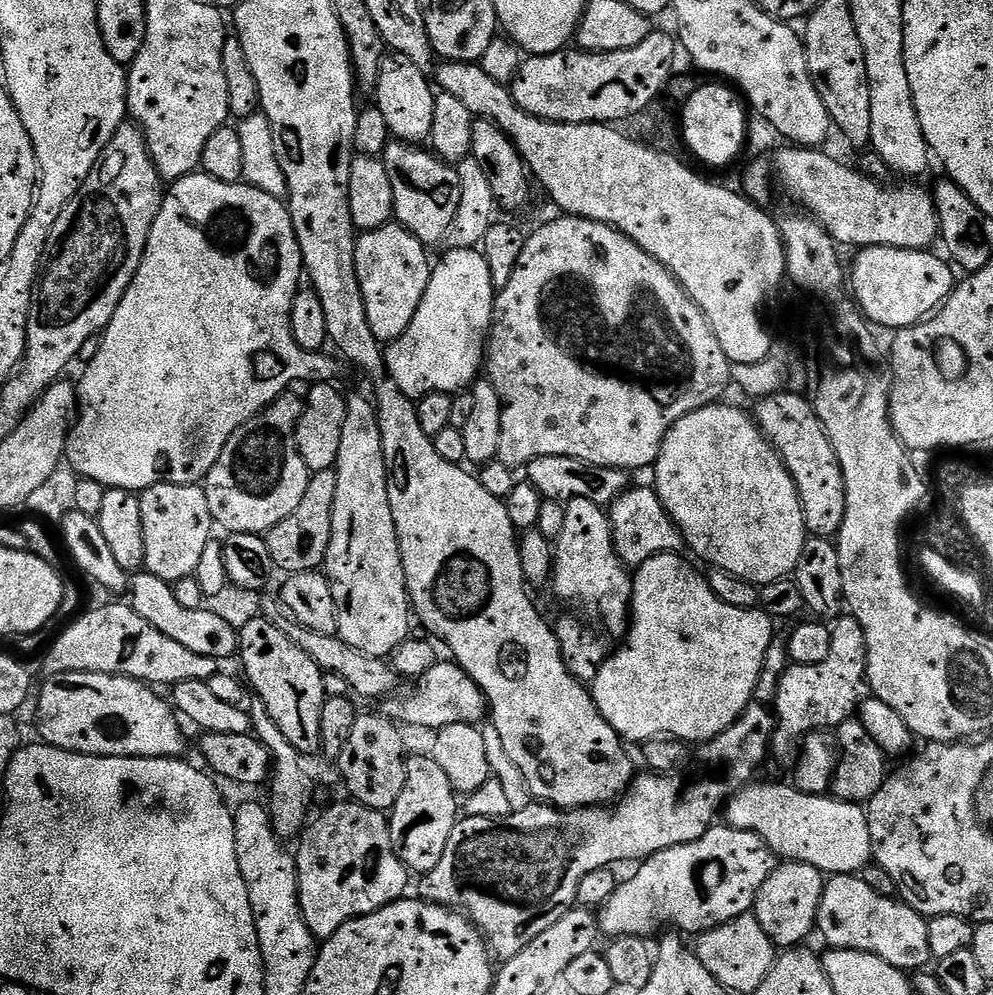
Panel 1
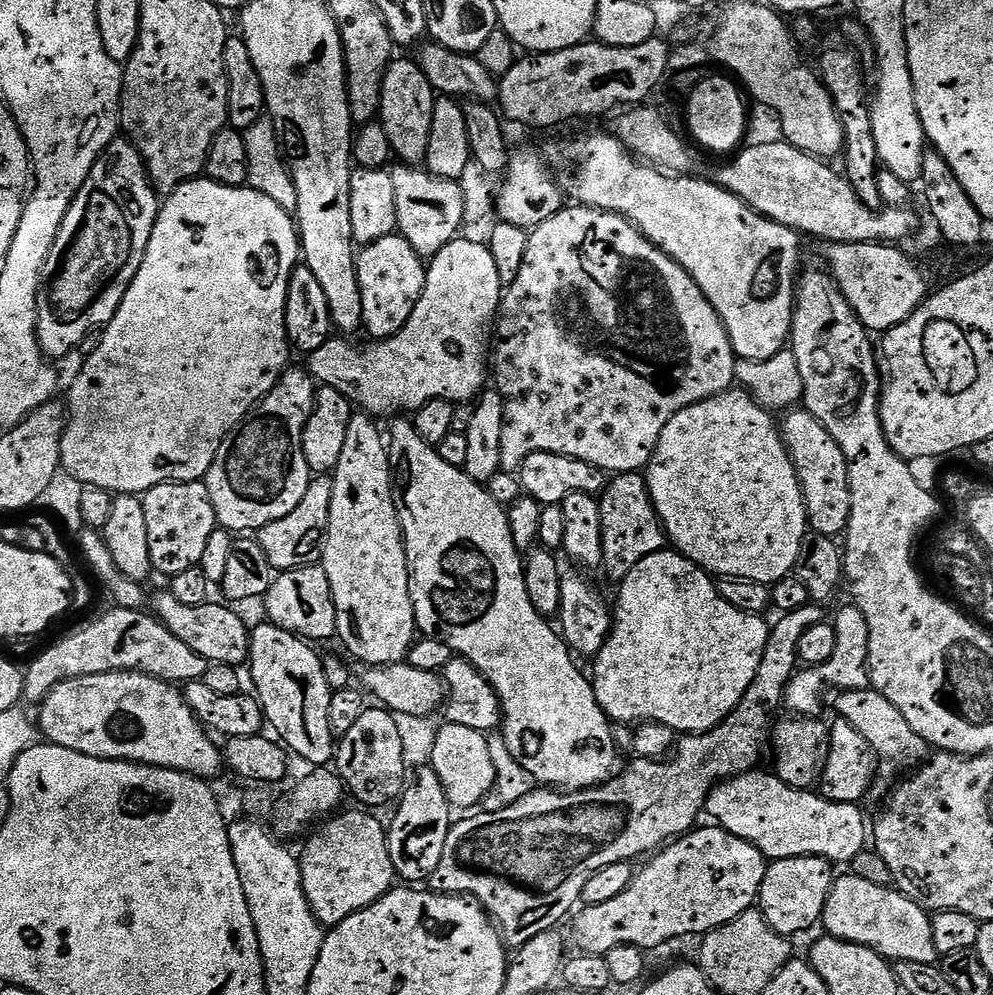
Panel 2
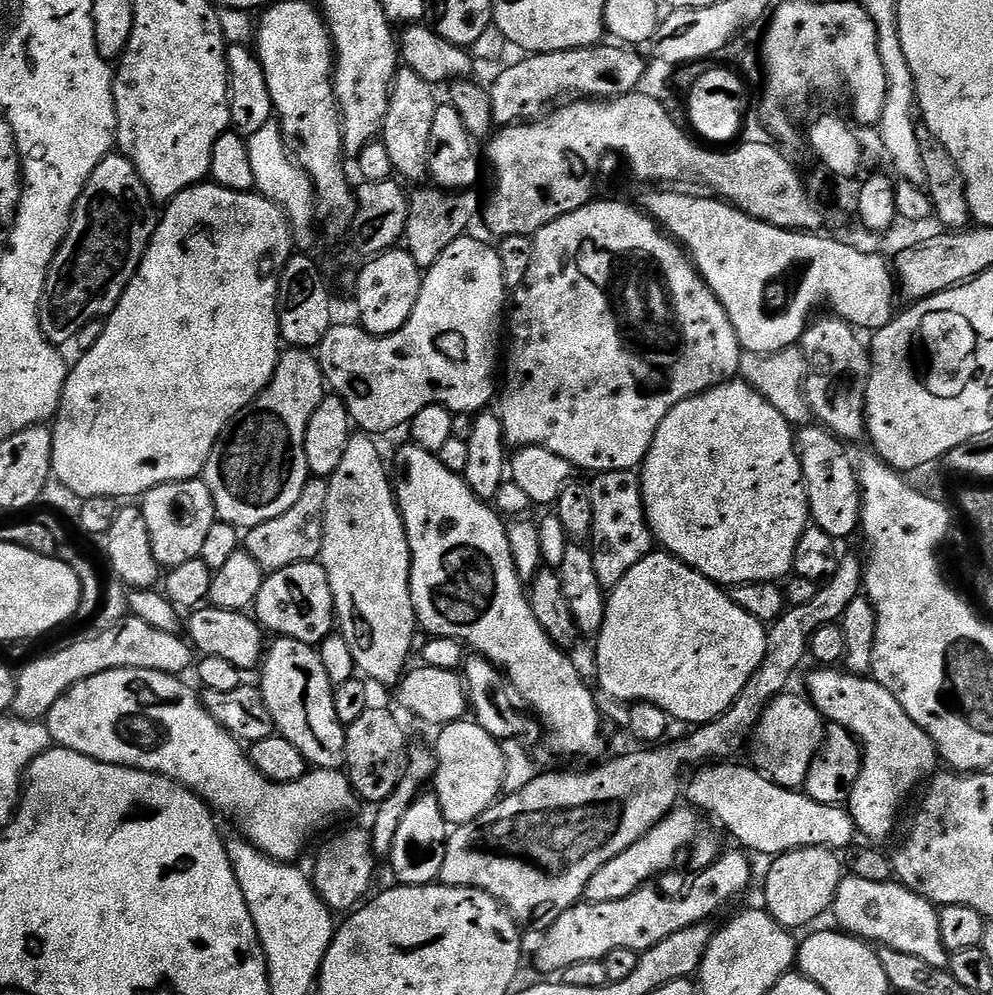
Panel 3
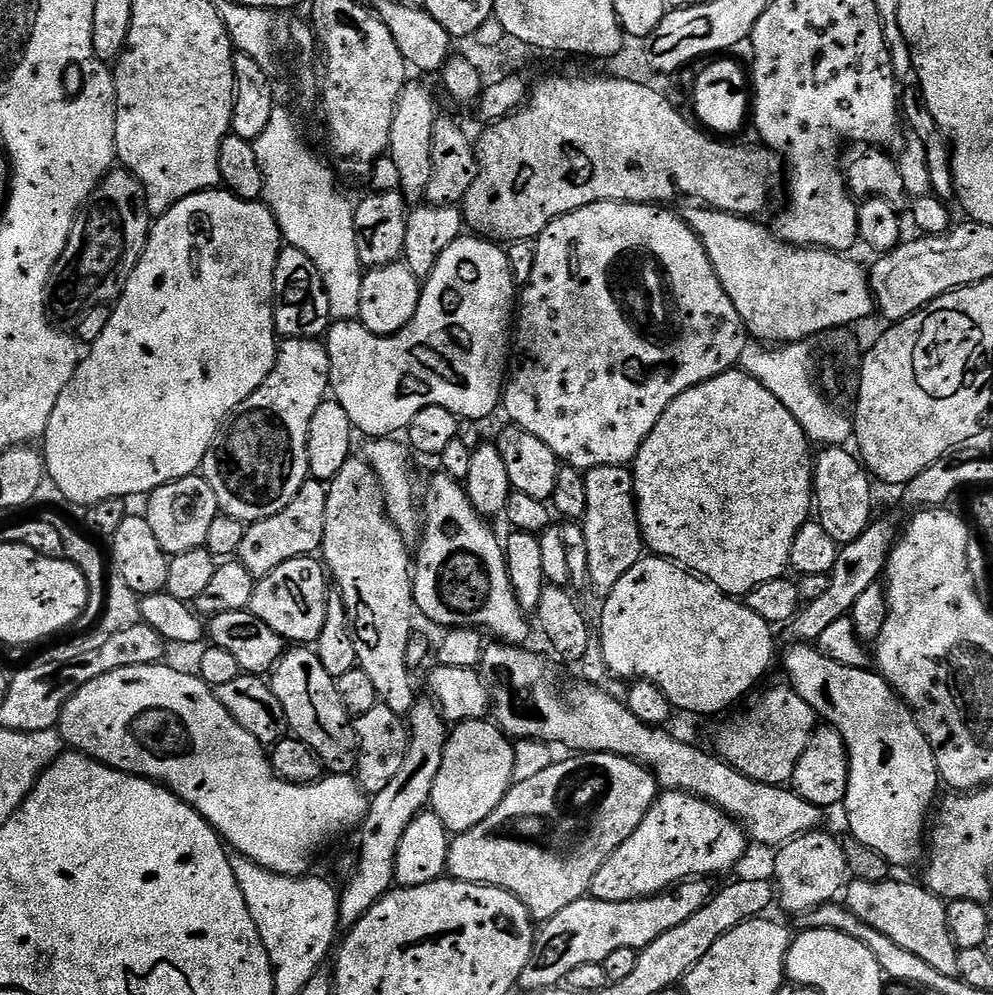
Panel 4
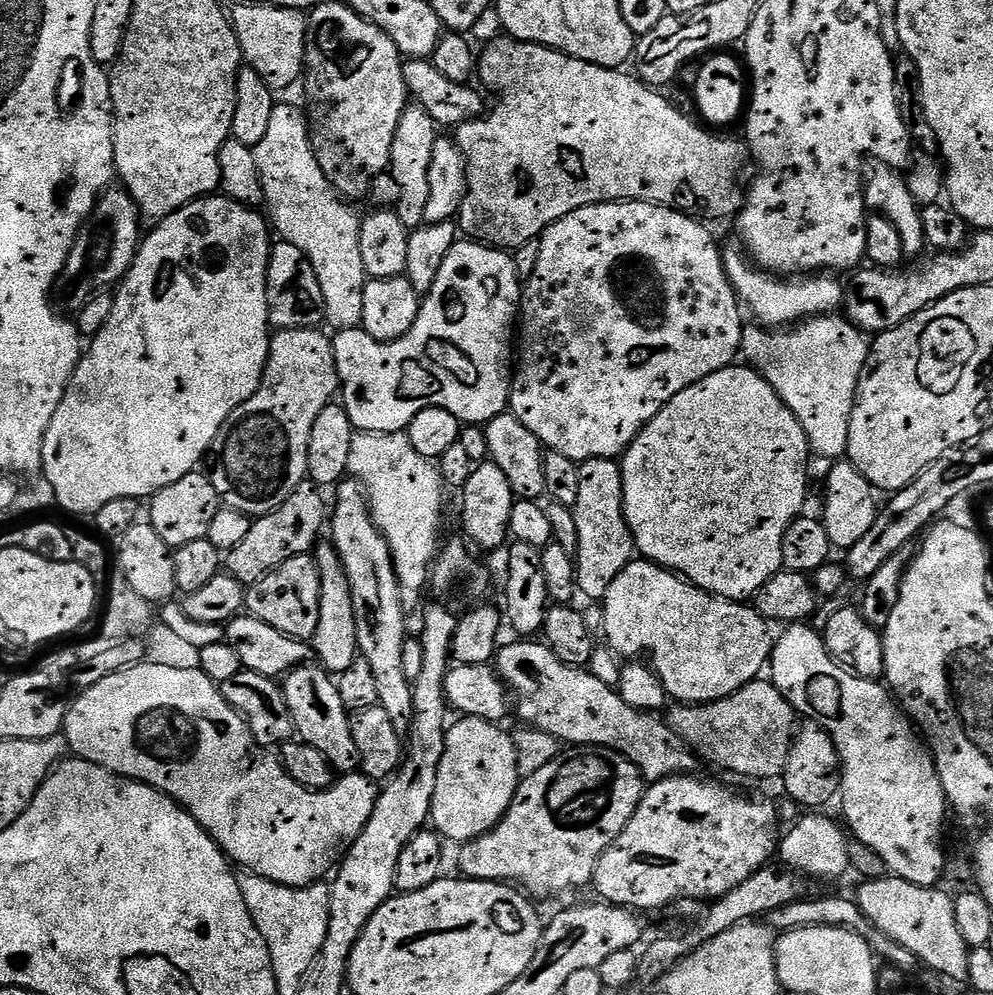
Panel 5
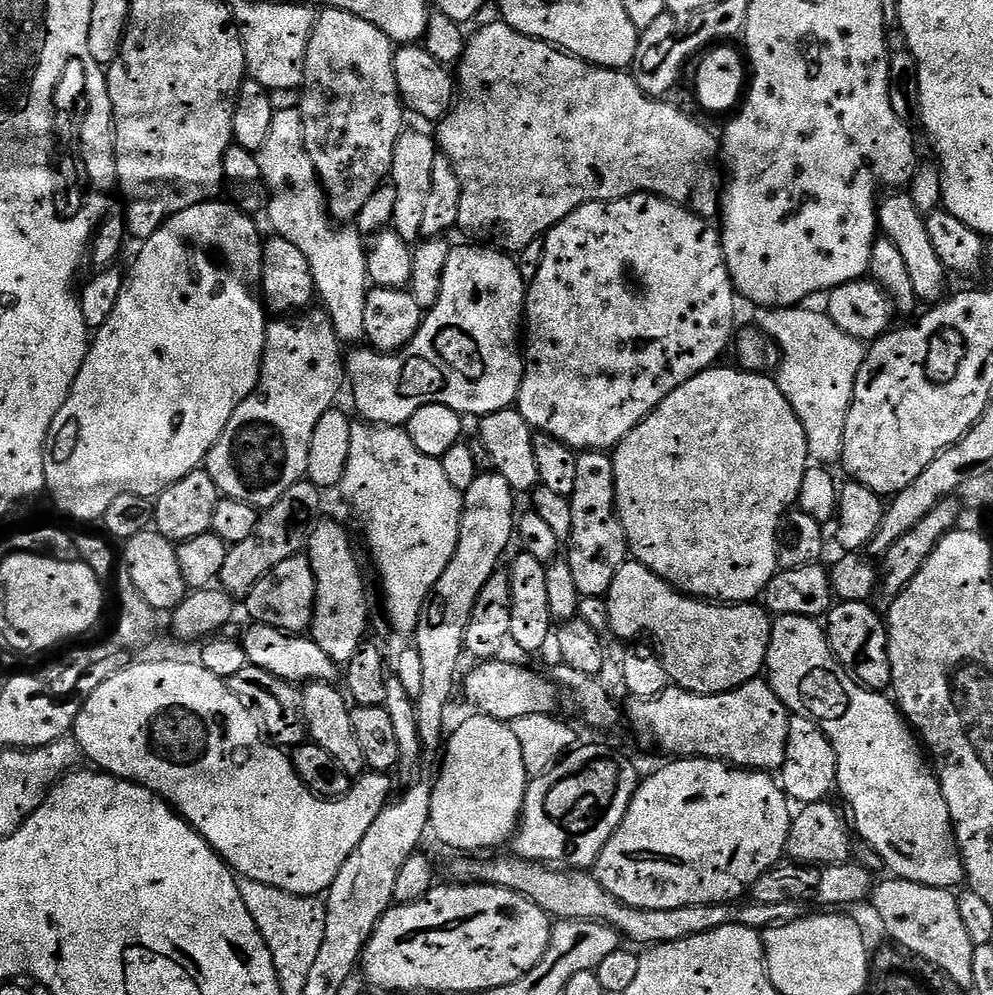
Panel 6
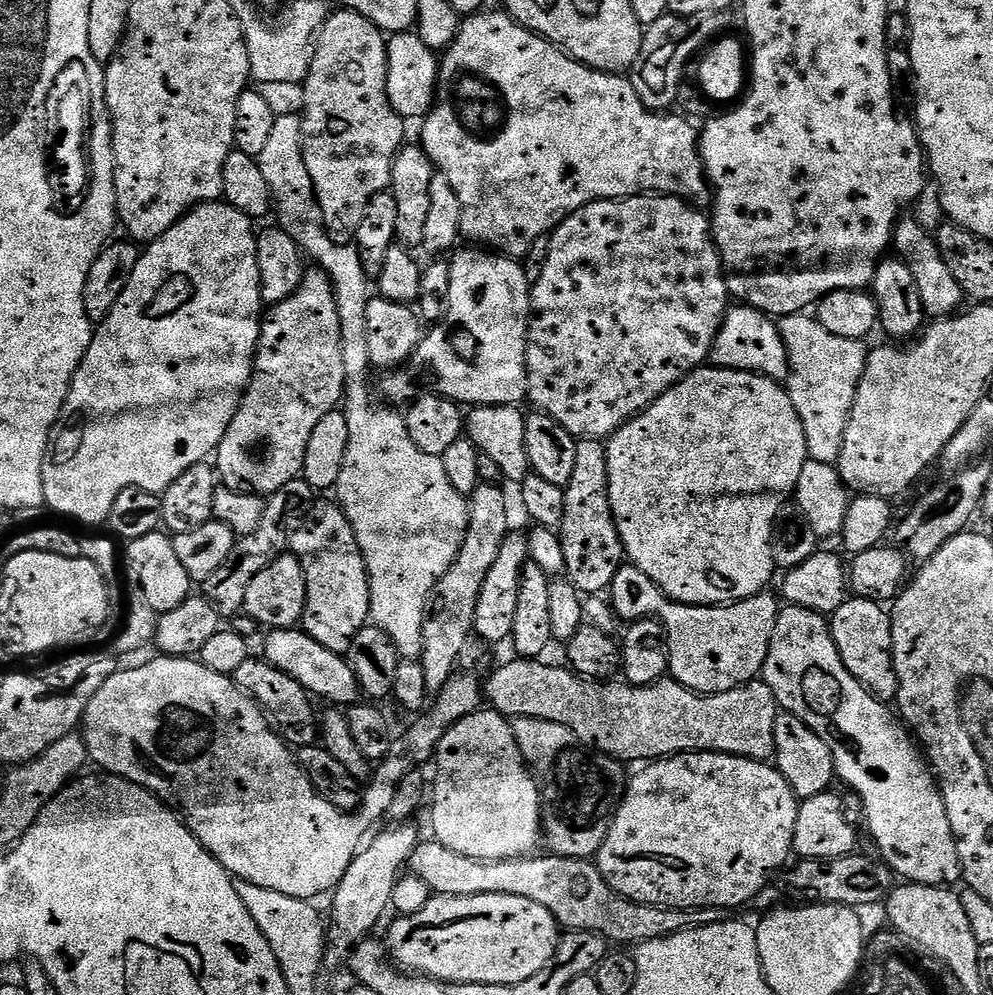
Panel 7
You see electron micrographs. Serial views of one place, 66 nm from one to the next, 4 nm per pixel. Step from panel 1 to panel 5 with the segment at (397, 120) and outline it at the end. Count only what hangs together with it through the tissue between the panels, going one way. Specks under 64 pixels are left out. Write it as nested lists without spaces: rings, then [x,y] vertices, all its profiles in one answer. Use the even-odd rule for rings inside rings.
[[[412,102],[405,108],[398,122],[398,130],[394,130],[394,146],[390,171],[394,182],[398,182],[400,200],[395,204],[396,217],[409,228],[423,228],[426,218],[426,201],[430,198],[430,154],[434,150],[434,142],[438,135],[438,126],[426,114],[421,104]]]

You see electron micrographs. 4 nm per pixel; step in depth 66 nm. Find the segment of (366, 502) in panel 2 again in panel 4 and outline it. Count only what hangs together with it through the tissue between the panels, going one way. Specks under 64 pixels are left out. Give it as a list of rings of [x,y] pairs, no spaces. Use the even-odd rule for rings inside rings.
[[[350,458],[328,484],[322,560],[348,611],[358,667],[370,674],[377,701],[401,714],[409,712],[418,699],[408,673],[414,560],[404,544],[406,537],[388,517],[384,491],[374,470],[367,460]]]

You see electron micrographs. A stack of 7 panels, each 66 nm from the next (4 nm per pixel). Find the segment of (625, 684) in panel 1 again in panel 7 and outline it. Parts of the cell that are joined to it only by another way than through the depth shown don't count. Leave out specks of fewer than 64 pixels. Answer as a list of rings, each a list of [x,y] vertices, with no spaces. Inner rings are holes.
[[[622,566],[614,574],[610,589],[612,608],[624,622],[655,618],[664,625],[671,679],[706,696],[740,688],[763,673],[782,607],[781,601],[770,593],[765,590],[758,596],[723,606],[677,604],[654,586],[642,570],[631,566]]]

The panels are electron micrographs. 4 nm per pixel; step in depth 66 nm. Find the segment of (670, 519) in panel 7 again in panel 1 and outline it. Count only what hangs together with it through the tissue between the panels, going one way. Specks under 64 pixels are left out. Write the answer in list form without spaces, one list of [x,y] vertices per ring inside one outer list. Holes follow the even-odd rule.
[[[724,403],[707,404],[704,408],[699,408],[690,414],[686,414],[686,418],[674,422],[674,426],[668,431],[666,438],[662,442],[660,453],[654,465],[654,473],[656,472],[654,487],[658,498],[662,502],[662,506],[670,514],[670,518],[676,523],[680,533],[683,534],[685,545],[689,549],[692,547],[693,554],[691,553],[691,555],[693,557],[701,556],[708,563],[708,566],[712,568],[721,568],[738,578],[742,578],[746,582],[763,586],[775,580],[791,577],[795,573],[798,566],[798,558],[802,554],[802,546],[806,539],[804,511],[802,510],[802,502],[800,501],[800,495],[796,489],[794,478],[788,473],[788,467],[785,466],[780,453],[772,447],[772,443],[760,431],[759,424],[756,423],[749,413],[747,416],[742,409],[735,408],[732,404]]]

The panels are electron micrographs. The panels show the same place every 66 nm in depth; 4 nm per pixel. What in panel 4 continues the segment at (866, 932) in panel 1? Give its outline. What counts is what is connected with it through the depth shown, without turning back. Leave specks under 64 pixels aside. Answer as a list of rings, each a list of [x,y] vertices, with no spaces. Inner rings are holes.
[[[895,878],[882,882],[852,880],[846,889],[846,903],[851,912],[866,922],[866,926],[874,926],[874,930],[898,942],[898,946],[910,950],[910,954],[918,954],[918,958],[930,962],[938,974],[958,976],[958,949],[946,926],[945,901],[916,884],[899,884]]]

